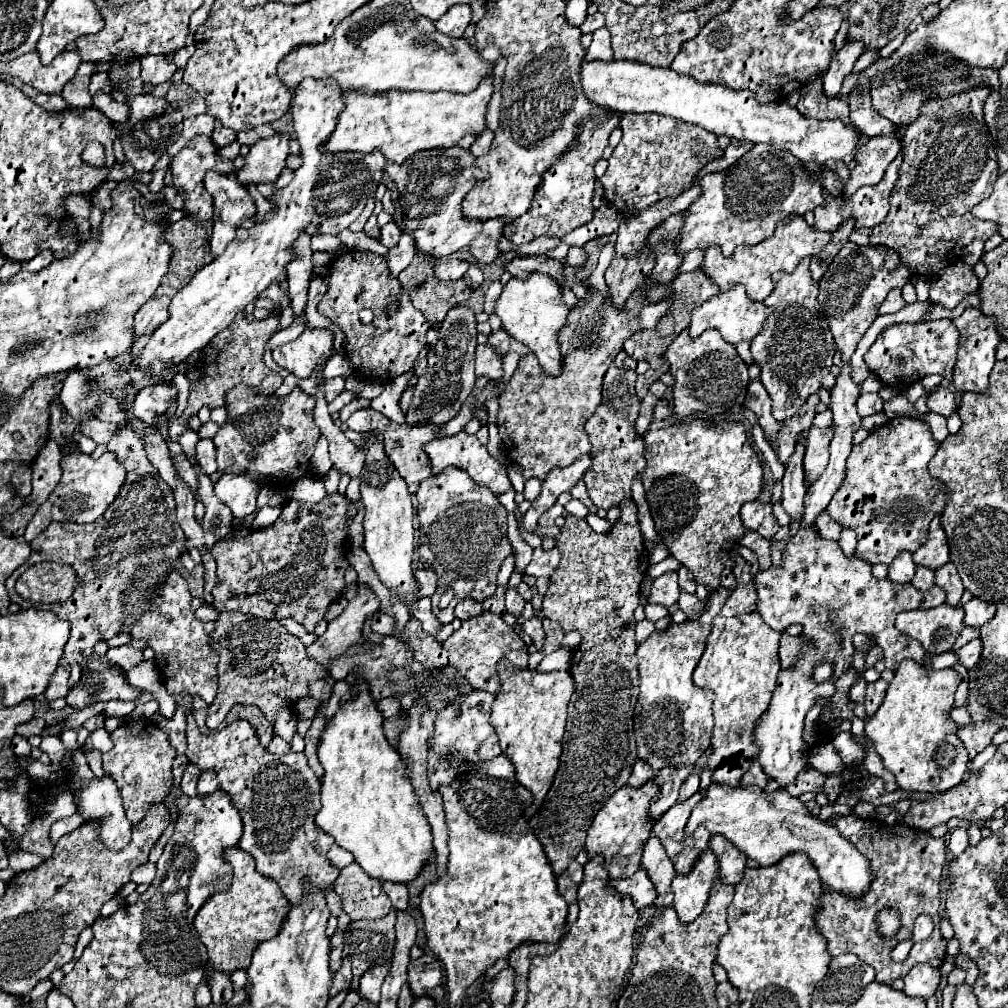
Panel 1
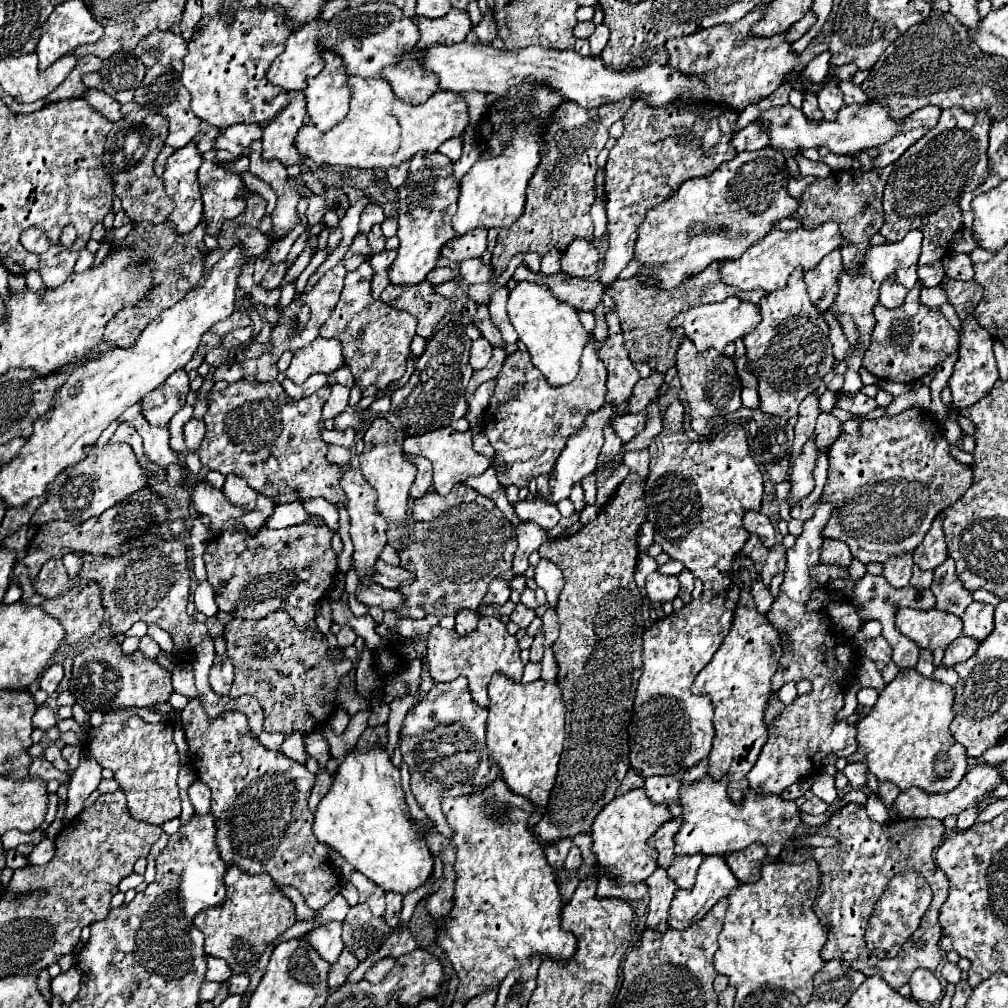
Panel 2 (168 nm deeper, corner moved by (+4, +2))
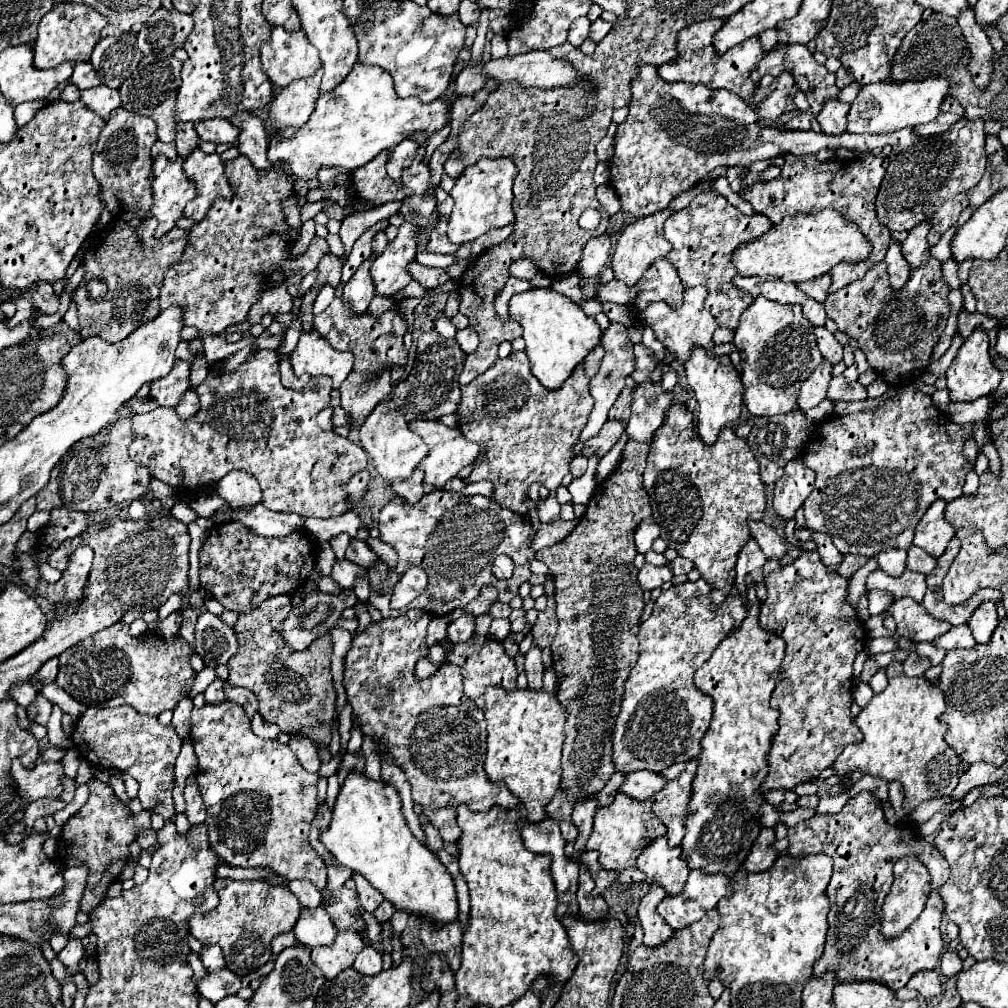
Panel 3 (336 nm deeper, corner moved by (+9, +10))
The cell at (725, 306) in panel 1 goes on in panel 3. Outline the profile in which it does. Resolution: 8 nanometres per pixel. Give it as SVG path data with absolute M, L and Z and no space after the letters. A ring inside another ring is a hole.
M698 285L692 289L686 289L684 293L684 303L678 309L670 309L666 303L650 303L646 307L646 313L642 315L642 323L652 327L656 337L662 341L662 345L670 351L676 353L676 367L682 365L688 357L690 357L690 349L692 347L704 347L706 351L710 351L714 347L712 343L712 335L718 329L718 321L714 315L710 315L708 311L704 311L704 297L706 297L708 289Z

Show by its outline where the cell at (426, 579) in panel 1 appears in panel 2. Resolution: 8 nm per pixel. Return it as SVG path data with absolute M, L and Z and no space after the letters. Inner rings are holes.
M377 559L377 565L373 567L373 581L387 587L387 589L397 589L399 583L403 581L413 581L415 575L405 571L403 567L393 567L387 565L383 559Z

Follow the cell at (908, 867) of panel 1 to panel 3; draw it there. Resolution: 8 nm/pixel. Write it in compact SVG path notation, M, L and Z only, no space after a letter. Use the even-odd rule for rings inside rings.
M868 791L848 799L840 813L814 815L812 819L788 829L788 855L802 857L826 853L834 861L834 873L826 889L826 897L830 901L830 929L824 953L820 961L814 963L814 973L834 971L838 981L876 979L896 991L908 983L912 973L920 969L936 969L944 947L940 935L940 921L944 913L940 887L948 879L950 867L940 851L918 835L918 827L912 821L898 821L896 825L890 825L884 819L882 807ZM904 855L914 855L926 865L932 877L932 893L928 895L926 909L914 925L902 931L900 937L888 941L878 933L878 909L894 881L894 863Z

